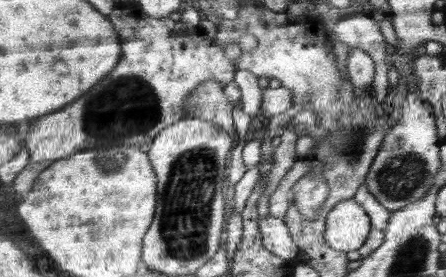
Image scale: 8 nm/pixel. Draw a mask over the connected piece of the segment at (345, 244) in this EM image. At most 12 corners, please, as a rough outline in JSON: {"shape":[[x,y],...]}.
{"shape":[[354,199],[330,211],[326,243],[360,249],[370,233],[368,211]]}

